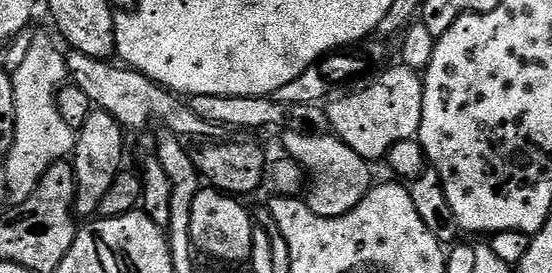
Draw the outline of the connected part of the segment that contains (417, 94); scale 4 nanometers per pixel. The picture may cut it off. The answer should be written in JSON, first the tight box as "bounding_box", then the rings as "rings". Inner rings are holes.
{"bounding_box":[329,66,425,162],"rings":[[[404,66],[396,67],[386,67],[362,92],[342,95],[330,103],[334,103],[329,108],[332,135],[370,162],[388,157],[391,146],[414,139],[421,131],[425,93],[422,77]]]}

